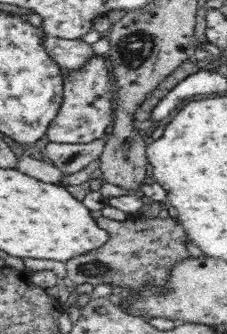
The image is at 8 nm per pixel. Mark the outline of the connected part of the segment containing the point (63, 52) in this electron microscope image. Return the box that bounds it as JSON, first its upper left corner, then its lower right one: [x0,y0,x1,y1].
[43,34,94,71]

